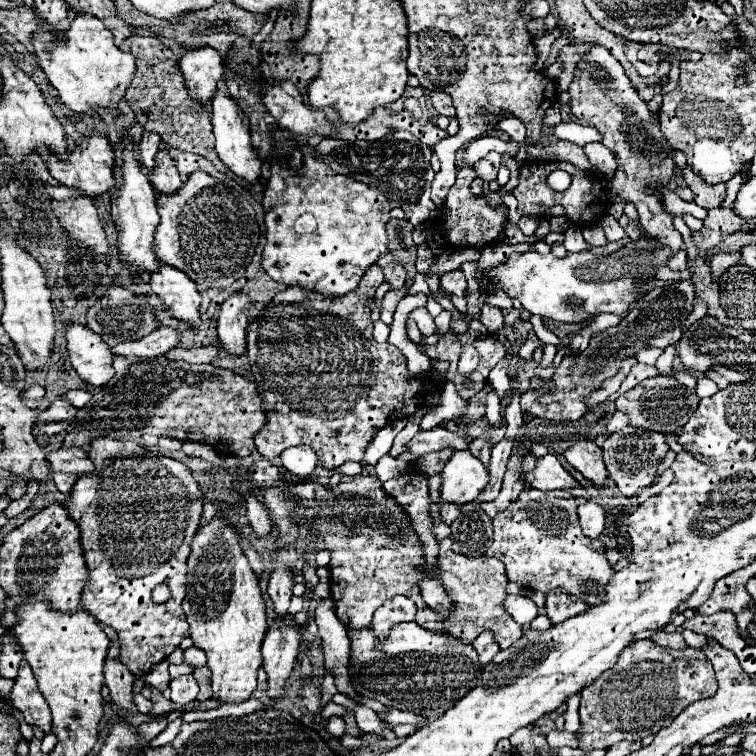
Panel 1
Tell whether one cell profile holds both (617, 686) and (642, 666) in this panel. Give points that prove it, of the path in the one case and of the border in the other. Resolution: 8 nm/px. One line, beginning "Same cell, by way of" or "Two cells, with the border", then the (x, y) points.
Same cell, by way of (628, 677)

